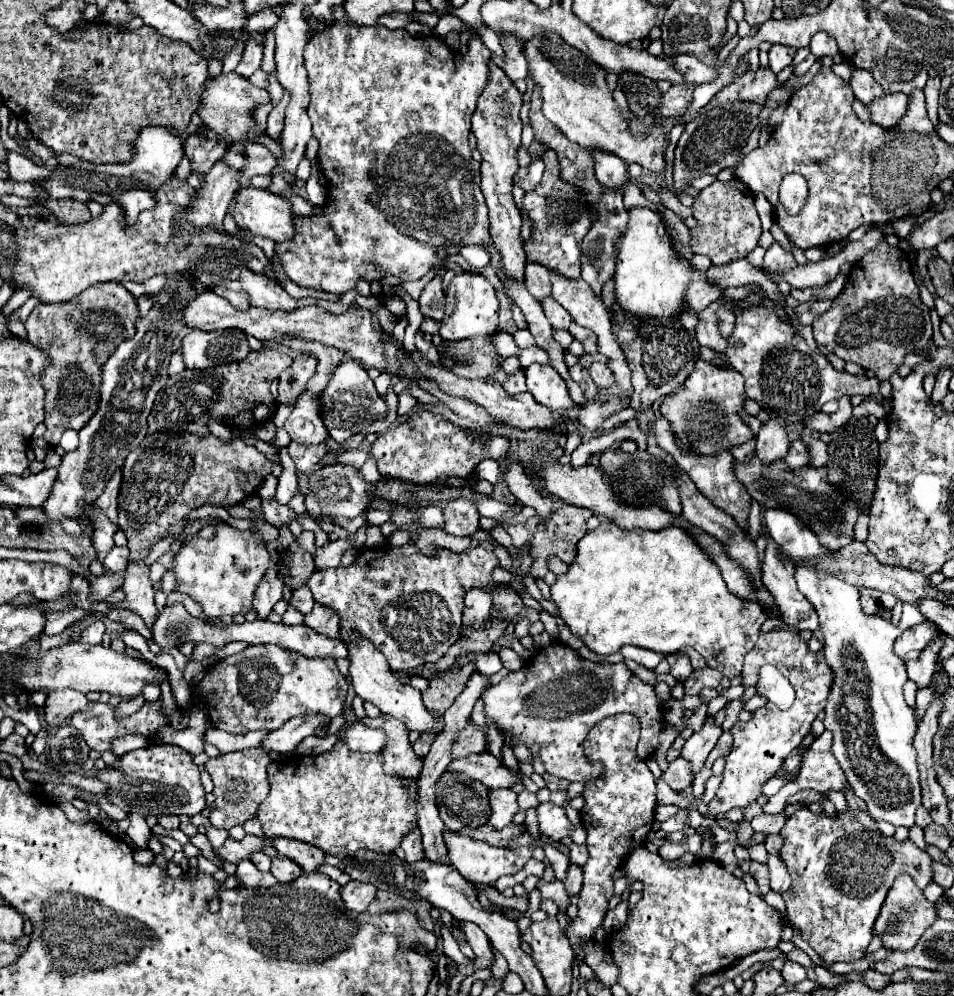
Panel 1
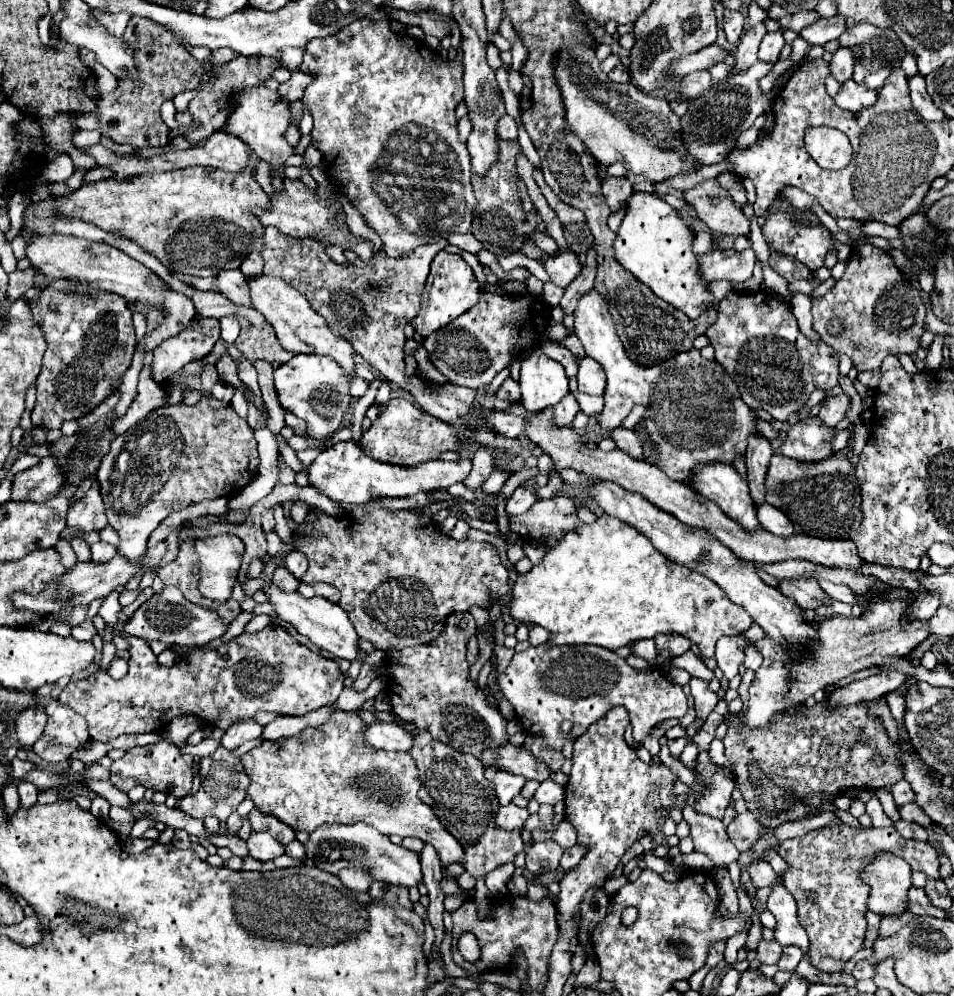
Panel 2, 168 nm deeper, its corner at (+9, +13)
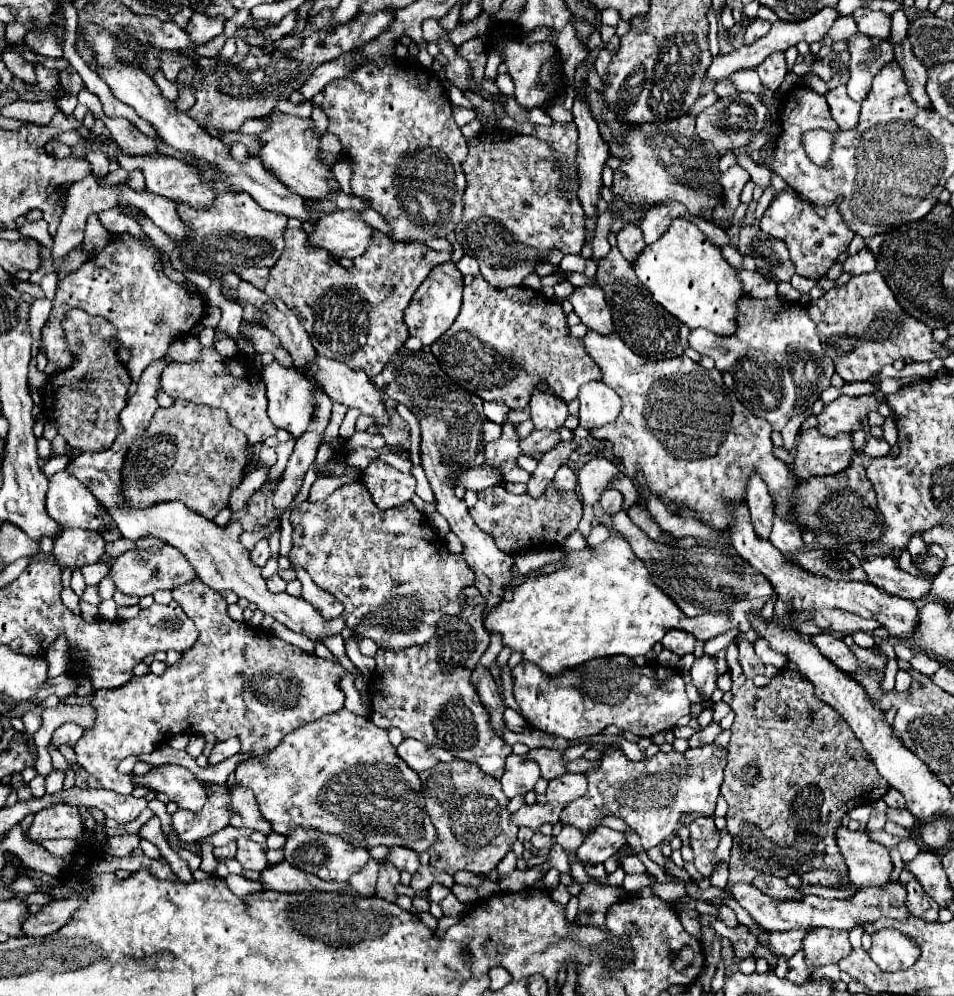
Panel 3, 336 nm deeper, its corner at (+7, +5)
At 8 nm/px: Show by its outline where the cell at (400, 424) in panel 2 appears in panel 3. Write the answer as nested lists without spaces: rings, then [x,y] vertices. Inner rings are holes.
[[[383,461],[371,463],[361,473],[361,483],[371,493],[371,499],[381,509],[391,509],[407,503],[415,493],[415,477],[405,475]]]

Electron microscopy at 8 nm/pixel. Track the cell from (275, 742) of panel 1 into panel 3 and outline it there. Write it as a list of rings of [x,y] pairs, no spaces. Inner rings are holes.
[[[227,739],[227,741],[215,743],[207,761],[209,761],[209,765],[215,765],[215,763],[221,763],[221,761],[233,757],[237,751],[239,751],[239,739]]]

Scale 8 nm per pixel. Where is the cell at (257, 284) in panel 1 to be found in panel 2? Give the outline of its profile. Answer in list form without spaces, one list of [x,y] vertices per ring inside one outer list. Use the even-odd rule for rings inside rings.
[[[261,275],[255,279],[249,279],[251,289],[251,305],[265,315],[265,319],[273,325],[279,343],[299,355],[299,353],[319,353],[319,355],[331,355],[343,369],[349,373],[355,373],[355,361],[353,361],[353,347],[347,339],[333,333],[325,321],[311,305],[309,301],[291,285],[283,283],[283,279],[275,279],[269,275]]]

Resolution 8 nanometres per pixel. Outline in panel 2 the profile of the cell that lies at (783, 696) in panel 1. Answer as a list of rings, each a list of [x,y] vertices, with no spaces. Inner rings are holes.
[[[751,645],[749,649],[747,649],[747,657],[745,657],[745,667],[747,669],[753,669],[753,671],[757,671],[759,669],[759,665],[761,665],[761,661],[763,661],[763,657],[761,657],[761,653]]]

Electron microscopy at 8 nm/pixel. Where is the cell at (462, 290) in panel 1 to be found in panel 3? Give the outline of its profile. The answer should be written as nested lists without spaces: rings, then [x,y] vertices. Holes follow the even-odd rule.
[[[441,263],[437,265],[431,275],[421,283],[421,287],[415,291],[409,307],[405,309],[405,325],[409,327],[409,335],[419,337],[423,345],[431,345],[437,341],[455,321],[461,309],[463,299],[463,275],[453,263]]]

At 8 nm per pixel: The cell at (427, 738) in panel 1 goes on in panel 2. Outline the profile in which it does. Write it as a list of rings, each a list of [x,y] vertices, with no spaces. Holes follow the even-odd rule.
[[[455,611],[447,617],[441,635],[417,647],[405,647],[401,651],[389,649],[391,677],[387,695],[391,711],[403,721],[415,723],[419,729],[427,729],[437,741],[455,747],[457,751],[479,757],[487,747],[499,747],[509,741],[505,725],[507,721],[499,711],[487,705],[483,691],[469,681],[469,663],[465,659],[467,641],[475,635],[475,619],[469,611]]]

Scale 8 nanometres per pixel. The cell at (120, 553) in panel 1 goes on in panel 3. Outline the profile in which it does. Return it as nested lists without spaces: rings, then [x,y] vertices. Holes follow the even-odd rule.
[[[105,561],[81,567],[81,573],[83,573],[83,579],[85,579],[87,585],[99,585],[99,581],[107,575],[107,571],[109,571],[109,567],[107,567]]]

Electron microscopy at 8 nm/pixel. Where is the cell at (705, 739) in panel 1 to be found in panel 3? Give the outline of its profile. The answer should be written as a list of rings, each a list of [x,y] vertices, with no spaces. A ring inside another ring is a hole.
[[[703,655],[699,659],[695,659],[693,667],[691,667],[691,681],[699,687],[699,691],[707,697],[711,697],[711,693],[717,687],[717,667],[715,667],[715,655]]]

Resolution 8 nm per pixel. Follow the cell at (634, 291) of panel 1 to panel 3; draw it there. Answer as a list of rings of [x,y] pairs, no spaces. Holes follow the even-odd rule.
[[[673,219],[669,231],[633,263],[641,283],[651,291],[653,299],[673,317],[681,319],[689,329],[705,327],[715,335],[733,335],[737,327],[737,301],[743,295],[737,271],[725,261],[721,249],[687,219]]]

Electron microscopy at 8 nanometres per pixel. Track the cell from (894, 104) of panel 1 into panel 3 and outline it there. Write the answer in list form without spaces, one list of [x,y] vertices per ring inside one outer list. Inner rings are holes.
[[[845,85],[831,89],[831,91],[825,95],[825,99],[827,99],[827,105],[829,105],[829,109],[831,109],[833,119],[837,121],[837,125],[839,125],[843,131],[857,125],[861,105],[847,95]]]

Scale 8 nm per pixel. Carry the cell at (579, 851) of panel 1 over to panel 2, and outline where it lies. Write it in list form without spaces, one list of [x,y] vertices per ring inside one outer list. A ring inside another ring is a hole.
[[[561,821],[559,827],[557,827],[557,831],[553,833],[553,841],[555,841],[557,845],[561,845],[563,849],[573,847],[573,845],[577,843],[577,841],[575,841],[575,829],[573,829],[573,825],[567,823],[567,821]]]

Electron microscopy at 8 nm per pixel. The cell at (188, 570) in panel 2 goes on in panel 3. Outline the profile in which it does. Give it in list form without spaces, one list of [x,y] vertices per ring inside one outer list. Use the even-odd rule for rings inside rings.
[[[199,579],[173,589],[173,601],[179,603],[185,615],[189,615],[189,619],[199,629],[197,643],[183,653],[181,661],[167,667],[161,677],[149,673],[145,677],[133,677],[119,689],[95,691],[93,707],[97,711],[97,723],[77,741],[75,755],[77,763],[97,777],[105,789],[130,795],[134,785],[128,774],[117,771],[119,761],[129,755],[151,753],[159,743],[169,741],[169,737],[177,733],[213,733],[217,741],[239,737],[239,753],[251,753],[251,759],[263,759],[269,751],[273,751],[273,747],[277,747],[277,743],[281,743],[287,733],[303,727],[305,723],[317,721],[323,715],[343,709],[345,693],[339,687],[339,681],[345,677],[345,669],[339,663],[321,659],[295,645],[289,645],[271,631],[257,627],[253,629],[247,623],[233,621],[227,615],[227,603],[223,595],[211,587],[205,587],[205,583]]]

